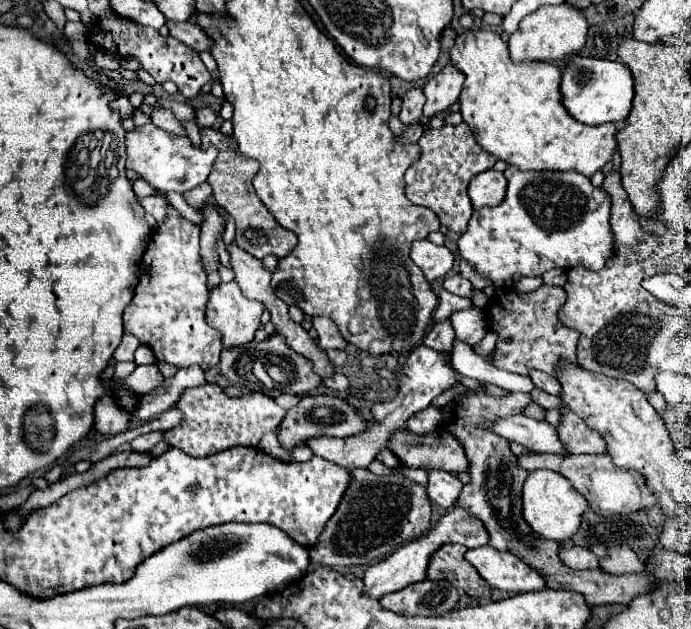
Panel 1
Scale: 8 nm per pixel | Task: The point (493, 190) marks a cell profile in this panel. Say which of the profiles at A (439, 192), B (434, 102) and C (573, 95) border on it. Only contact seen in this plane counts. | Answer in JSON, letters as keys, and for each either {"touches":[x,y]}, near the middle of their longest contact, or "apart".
{"A":{"touches":[469,183]},"B":"apart","C":"apart"}

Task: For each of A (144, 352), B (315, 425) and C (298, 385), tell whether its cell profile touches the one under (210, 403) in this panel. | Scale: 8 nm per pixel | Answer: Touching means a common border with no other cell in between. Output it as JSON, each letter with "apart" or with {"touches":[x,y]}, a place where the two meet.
{"A":"apart","B":{"touches":[281,421]},"C":{"touches":[264,393]}}

